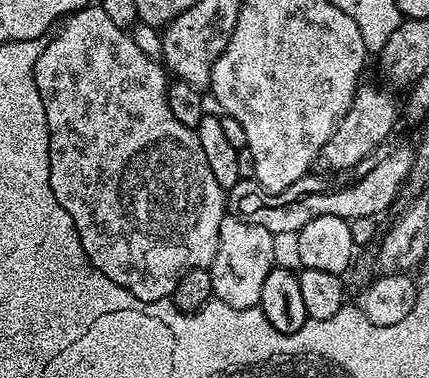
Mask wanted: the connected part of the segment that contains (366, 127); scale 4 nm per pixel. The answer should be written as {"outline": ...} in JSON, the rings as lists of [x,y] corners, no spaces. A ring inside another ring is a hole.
{"outline":[[[368,81],[360,82],[359,88],[355,91],[353,105],[349,105],[349,113],[337,125],[333,137],[325,141],[321,149],[319,159],[327,162],[332,172],[342,173],[348,171],[350,167],[356,167],[365,157],[369,157],[378,149],[380,145],[388,142],[391,130],[395,127],[395,122],[401,119],[401,107],[395,104],[395,99],[390,95],[390,90],[382,91],[379,87],[374,87]]]}

